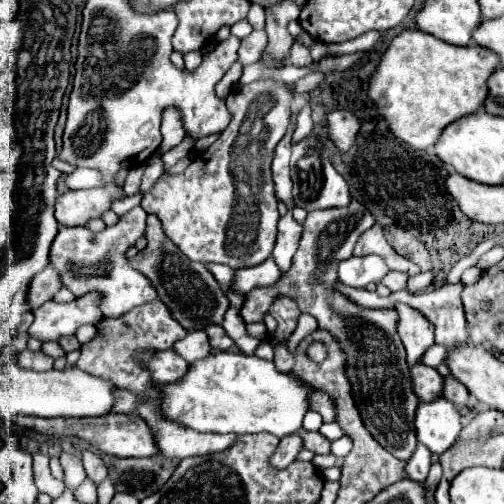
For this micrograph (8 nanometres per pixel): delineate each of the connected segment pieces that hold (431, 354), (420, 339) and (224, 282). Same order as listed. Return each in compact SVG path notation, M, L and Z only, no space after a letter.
M434 344L434 346L428 350L428 356L424 356L424 364L438 368L440 364L446 362L446 358L448 358L448 350L446 350L444 346Z
M396 308L400 312L400 322L398 322L398 332L402 338L402 344L408 352L408 366L416 366L422 362L424 352L434 344L434 332L432 324L420 316L420 312L412 308Z
M208 264L208 270L214 274L214 278L218 280L218 284L222 288L228 288L228 284L232 282L232 270L224 264Z

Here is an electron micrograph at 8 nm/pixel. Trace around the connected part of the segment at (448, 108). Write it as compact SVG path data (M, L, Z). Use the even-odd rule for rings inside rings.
M406 30L384 52L370 78L368 96L396 138L414 150L426 150L438 142L448 124L482 110L488 78L498 66L500 58L478 44L452 46L422 30Z

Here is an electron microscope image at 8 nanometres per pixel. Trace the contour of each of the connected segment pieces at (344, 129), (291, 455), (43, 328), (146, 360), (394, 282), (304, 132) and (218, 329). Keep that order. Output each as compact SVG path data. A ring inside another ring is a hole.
M336 110L328 114L328 136L338 146L338 150L346 152L360 132L360 118L348 110Z
M296 434L296 436L286 436L282 442L280 442L280 448L276 450L276 454L272 456L272 466L276 468L284 468L288 466L290 462L296 460L298 452L302 450L302 438Z
M88 292L64 304L48 300L40 308L32 310L34 322L28 328L28 334L40 342L58 342L62 336L74 336L80 326L102 320L100 302L100 292Z
M174 350L168 352L158 352L158 354L148 354L148 352L138 352L138 358L142 364L146 364L152 372L152 378L160 384L174 384L184 378L188 372L188 362L180 358Z
M390 272L390 274L382 280L382 284L386 284L392 292L406 288L406 282L408 282L408 274L404 274L404 272Z
M306 102L300 110L298 110L298 114L296 114L296 128L294 128L294 142L298 142L298 140L302 140L304 136L308 136L310 134L310 130L312 130L312 118L310 118L310 104Z
M218 324L214 326L208 326L206 328L206 334L208 334L208 340L210 340L210 346L214 350L230 350L234 344L232 344L232 338L226 334L226 330Z

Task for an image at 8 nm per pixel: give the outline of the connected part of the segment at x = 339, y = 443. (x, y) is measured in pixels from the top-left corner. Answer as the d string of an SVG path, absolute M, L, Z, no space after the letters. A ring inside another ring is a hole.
M348 436L332 442L332 454L334 454L336 458L344 458L344 456L350 452L350 448L352 448L352 440L350 440Z

